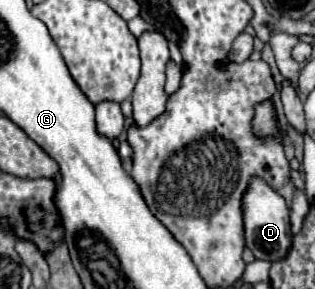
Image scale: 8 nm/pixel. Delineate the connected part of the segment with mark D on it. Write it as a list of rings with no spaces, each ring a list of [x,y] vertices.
[[[259,177],[251,179],[247,191],[243,193],[243,227],[245,227],[245,247],[253,251],[255,259],[279,261],[293,241],[289,207],[285,199],[267,183],[263,183],[263,179]]]

